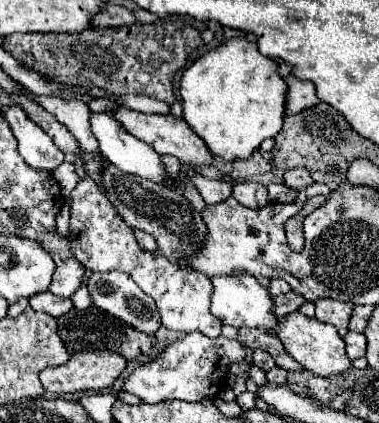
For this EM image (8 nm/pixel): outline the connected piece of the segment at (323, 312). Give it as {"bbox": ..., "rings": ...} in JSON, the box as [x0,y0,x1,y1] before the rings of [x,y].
{"bbox":[314,300,354,338],"rings":[[[318,300],[314,306],[316,306],[316,320],[336,326],[338,334],[344,338],[344,334],[348,332],[346,322],[350,320],[350,310],[354,306],[350,302],[338,302],[338,300]]]}

